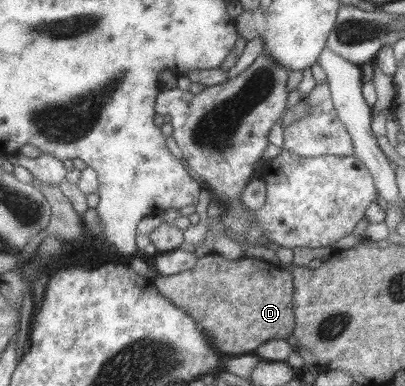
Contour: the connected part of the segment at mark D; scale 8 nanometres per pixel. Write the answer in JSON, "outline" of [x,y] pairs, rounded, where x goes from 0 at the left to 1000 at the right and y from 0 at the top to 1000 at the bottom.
{"outline":[[[523,653],[509,658],[504,666],[496,666],[474,697],[464,697],[422,715],[385,715],[378,725],[378,736],[390,746],[390,754],[400,767],[412,769],[427,788],[435,788],[442,798],[449,798],[459,811],[464,811],[467,819],[474,819],[479,832],[486,837],[486,845],[499,858],[506,858],[506,868],[514,870],[519,883],[526,889],[523,899],[533,904],[533,909],[556,920],[630,915],[637,899],[642,899],[642,894],[647,894],[654,883],[669,878],[709,878],[709,873],[723,863],[728,850],[728,816],[721,790],[721,767],[726,759],[721,699],[701,697],[701,692],[684,689],[659,674],[610,666],[593,671],[558,671],[543,658]]]}

